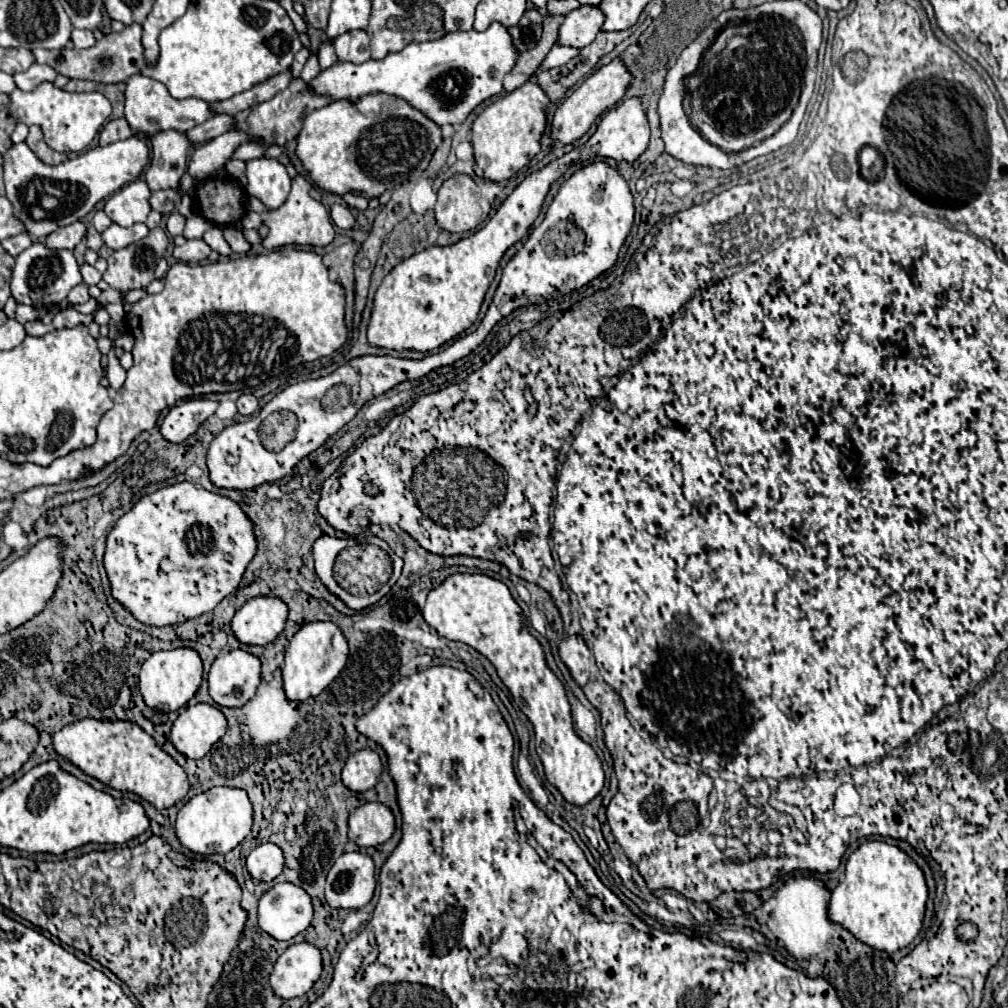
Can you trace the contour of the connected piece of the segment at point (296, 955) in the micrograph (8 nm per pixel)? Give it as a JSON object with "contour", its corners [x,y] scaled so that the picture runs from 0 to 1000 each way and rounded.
{"contour":[[[297,935],[287,938],[275,952],[269,964],[269,976],[275,988],[301,988],[318,968],[318,944],[314,938]]]}

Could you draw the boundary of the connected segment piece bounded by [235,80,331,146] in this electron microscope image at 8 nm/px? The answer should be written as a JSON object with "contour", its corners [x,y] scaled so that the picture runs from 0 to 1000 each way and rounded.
{"contour":[[[295,79],[291,83],[287,83],[281,91],[277,91],[271,99],[265,99],[265,101],[259,101],[259,103],[253,103],[251,107],[245,107],[243,111],[237,111],[233,115],[235,119],[235,127],[247,131],[249,135],[259,135],[263,139],[263,143],[285,143],[285,141],[291,141],[301,125],[301,119],[307,111],[314,109],[314,107],[320,107],[328,101],[326,95],[320,95],[320,93],[314,93],[311,91],[311,87],[307,83],[303,83],[301,79]]]}

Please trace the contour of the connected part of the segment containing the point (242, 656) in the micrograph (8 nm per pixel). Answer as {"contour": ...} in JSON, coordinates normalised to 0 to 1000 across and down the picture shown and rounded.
{"contour":[[[239,643],[219,647],[207,665],[207,688],[217,700],[235,702],[253,690],[259,677],[259,657]]]}

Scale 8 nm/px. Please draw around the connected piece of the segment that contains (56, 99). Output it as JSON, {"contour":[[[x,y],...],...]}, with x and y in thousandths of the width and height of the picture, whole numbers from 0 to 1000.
{"contour":[[[49,81],[39,83],[33,91],[23,91],[17,87],[13,93],[9,93],[9,97],[11,97],[9,111],[27,125],[33,123],[41,125],[45,141],[57,151],[78,151],[86,147],[110,113],[110,103],[102,93],[64,91],[61,87],[55,87]]]}

